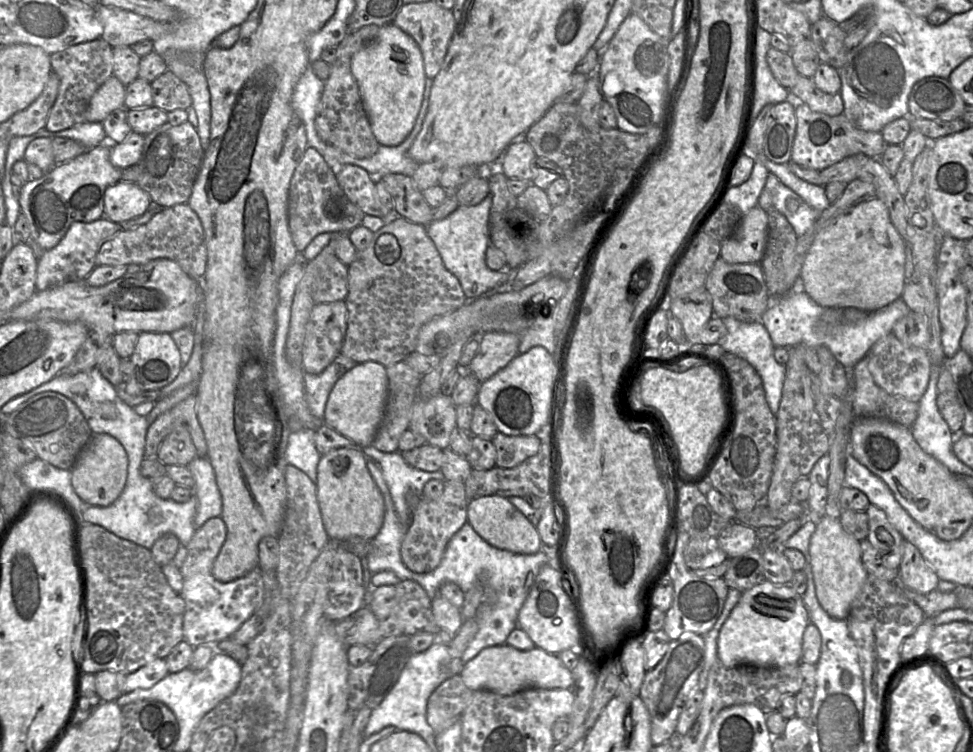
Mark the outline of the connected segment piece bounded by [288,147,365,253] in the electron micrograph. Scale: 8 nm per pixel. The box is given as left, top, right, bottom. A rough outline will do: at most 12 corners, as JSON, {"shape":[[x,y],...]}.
{"shape":[[315,148],[288,191],[298,253],[320,233],[349,233],[364,215]]}

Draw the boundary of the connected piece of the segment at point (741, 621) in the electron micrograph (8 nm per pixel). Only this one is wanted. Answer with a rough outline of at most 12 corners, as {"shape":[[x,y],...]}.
{"shape":[[768,580],[742,592],[717,657],[739,665],[801,662],[802,596]]}

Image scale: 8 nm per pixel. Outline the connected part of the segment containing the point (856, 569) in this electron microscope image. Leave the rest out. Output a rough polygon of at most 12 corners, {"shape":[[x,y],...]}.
{"shape":[[837,515],[816,523],[808,563],[819,604],[846,620],[868,573]]}

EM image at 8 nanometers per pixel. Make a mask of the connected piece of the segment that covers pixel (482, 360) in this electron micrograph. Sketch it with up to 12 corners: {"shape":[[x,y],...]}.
{"shape":[[486,332],[466,370],[480,382],[516,357],[519,337]]}

